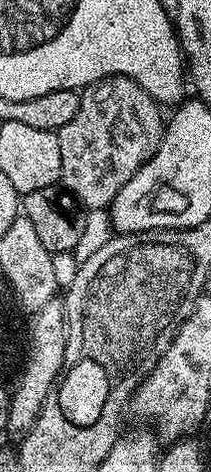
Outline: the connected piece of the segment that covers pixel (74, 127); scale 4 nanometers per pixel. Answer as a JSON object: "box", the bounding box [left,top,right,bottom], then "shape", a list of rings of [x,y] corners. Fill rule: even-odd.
{"box":[57,74,164,211],"shape":[[[115,74],[112,78],[101,78],[85,87],[80,94],[80,108],[64,128],[57,130],[60,144],[60,179],[65,190],[87,211],[106,210],[110,202],[136,176],[136,172],[158,151],[164,129],[164,114],[159,103],[155,102],[136,80]]]}

